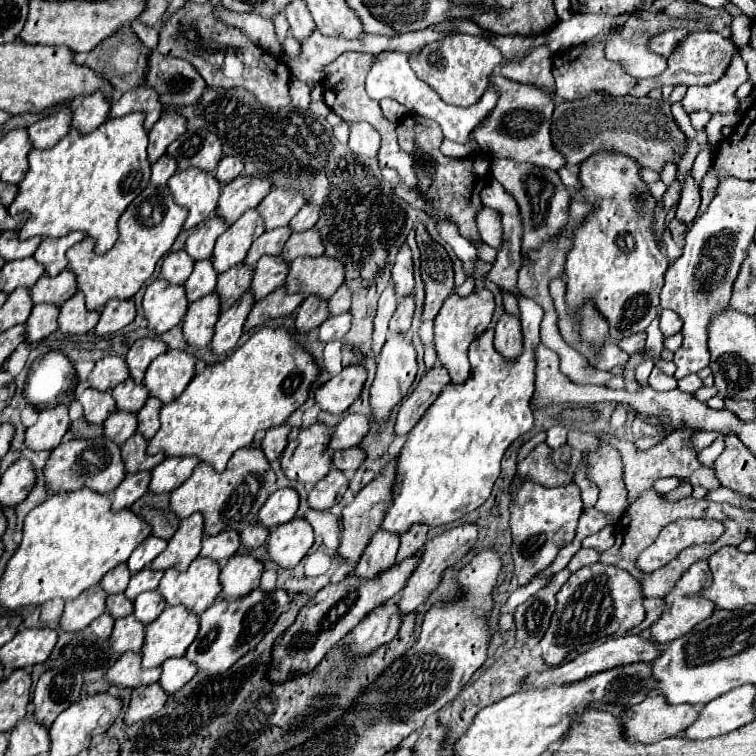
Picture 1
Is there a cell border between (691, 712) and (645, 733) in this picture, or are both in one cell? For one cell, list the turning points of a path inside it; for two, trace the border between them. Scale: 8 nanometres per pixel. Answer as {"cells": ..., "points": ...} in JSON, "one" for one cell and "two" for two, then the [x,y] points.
{"cells":"one","points":[[685,721]]}

